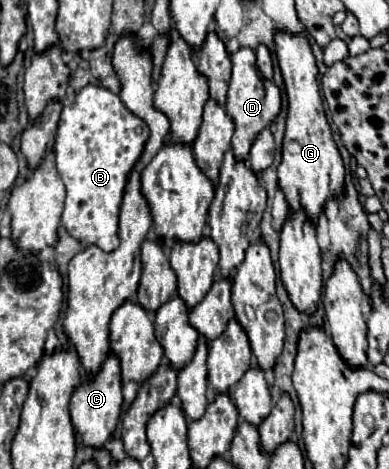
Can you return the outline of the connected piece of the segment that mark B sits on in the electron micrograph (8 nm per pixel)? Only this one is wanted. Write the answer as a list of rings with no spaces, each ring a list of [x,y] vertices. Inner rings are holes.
[[[89,84],[75,94],[73,104],[63,106],[53,144],[57,172],[67,190],[61,224],[83,246],[97,244],[105,252],[117,248],[117,216],[123,188],[147,138],[147,124],[129,112],[117,94],[103,86]]]

